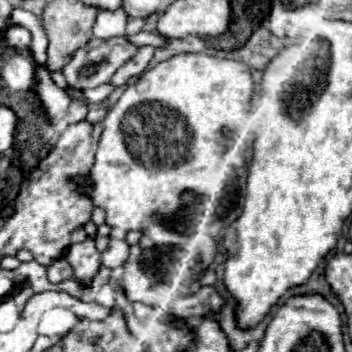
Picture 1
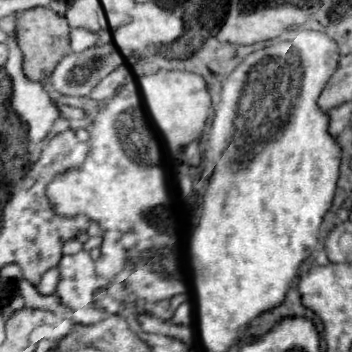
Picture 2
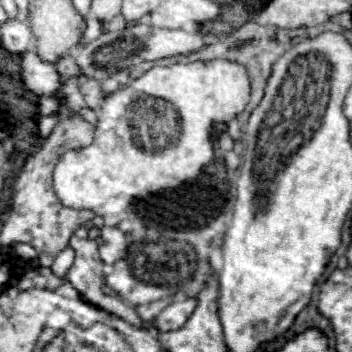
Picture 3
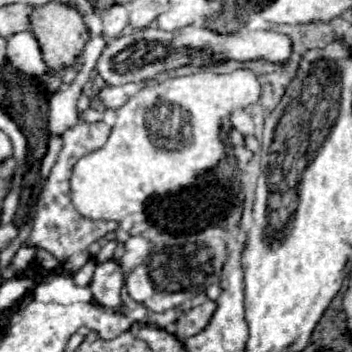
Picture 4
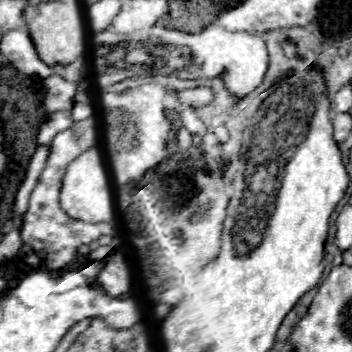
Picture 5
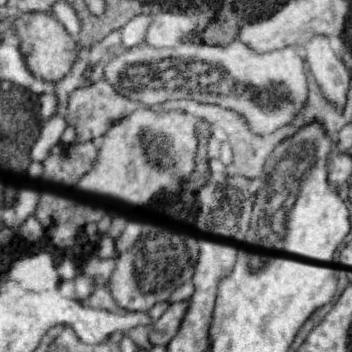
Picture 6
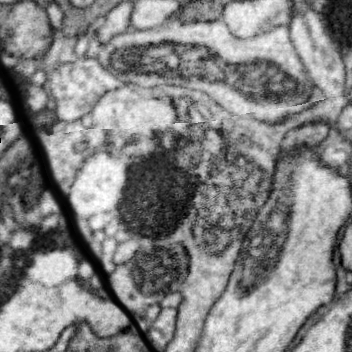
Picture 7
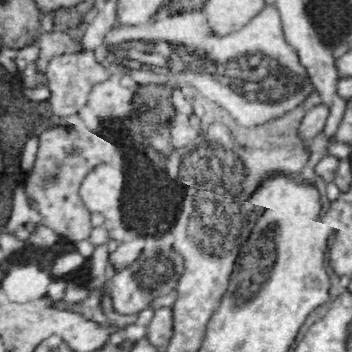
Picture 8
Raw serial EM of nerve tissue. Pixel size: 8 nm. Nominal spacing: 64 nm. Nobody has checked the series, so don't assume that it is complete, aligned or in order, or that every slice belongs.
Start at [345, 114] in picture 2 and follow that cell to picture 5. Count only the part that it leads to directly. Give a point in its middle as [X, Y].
[345, 124]

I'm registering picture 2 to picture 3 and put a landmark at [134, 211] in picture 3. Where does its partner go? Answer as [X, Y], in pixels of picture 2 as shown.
[134, 221]

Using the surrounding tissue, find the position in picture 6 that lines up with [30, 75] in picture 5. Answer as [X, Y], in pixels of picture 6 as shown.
[26, 94]

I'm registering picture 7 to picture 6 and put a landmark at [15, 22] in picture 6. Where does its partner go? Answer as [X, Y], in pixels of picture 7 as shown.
[0, 9]

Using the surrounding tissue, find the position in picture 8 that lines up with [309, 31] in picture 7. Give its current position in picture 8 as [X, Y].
[299, 24]

